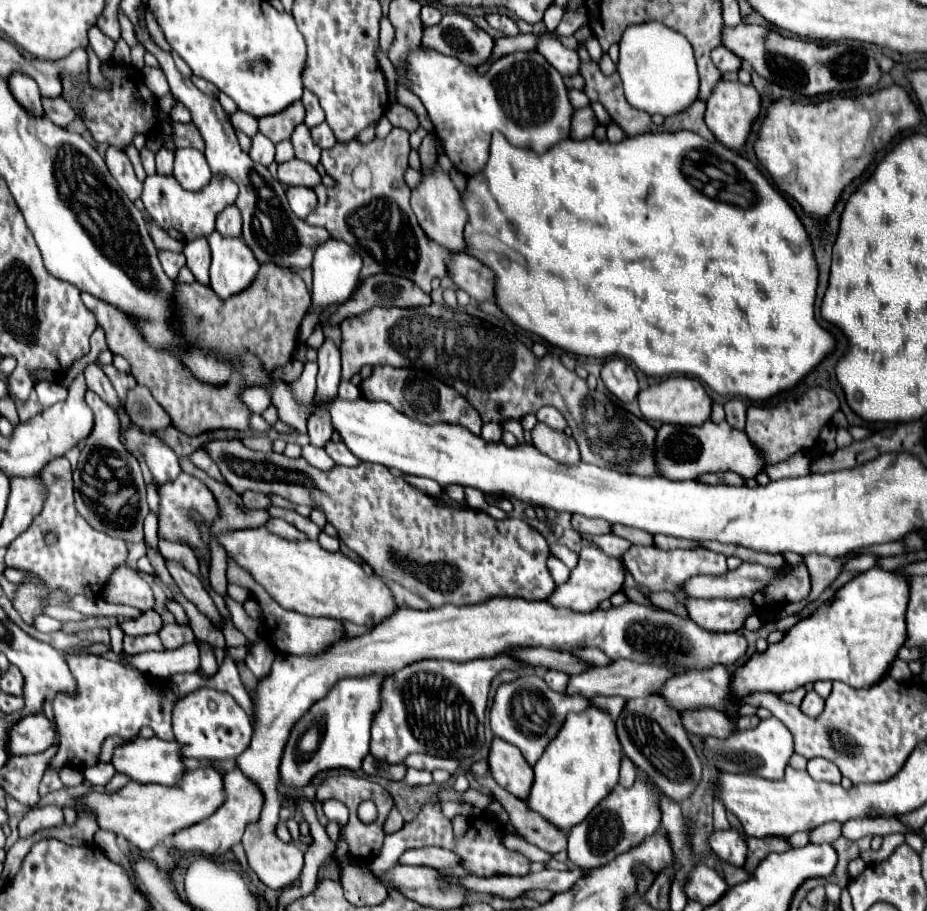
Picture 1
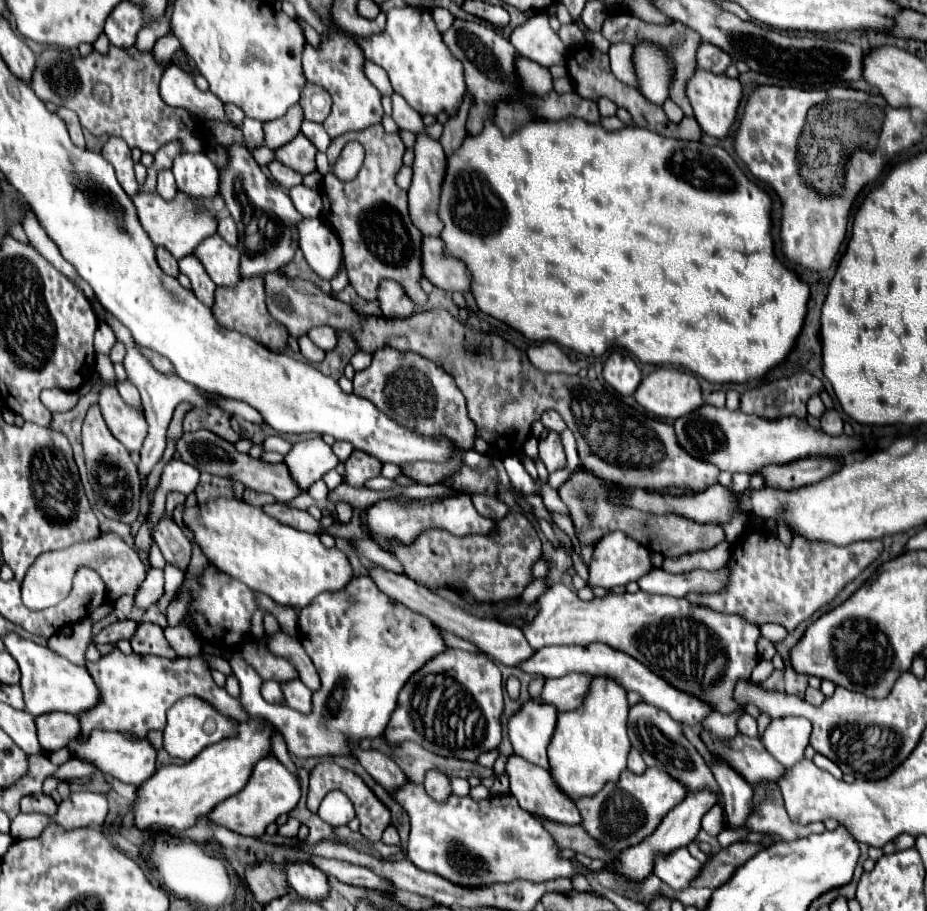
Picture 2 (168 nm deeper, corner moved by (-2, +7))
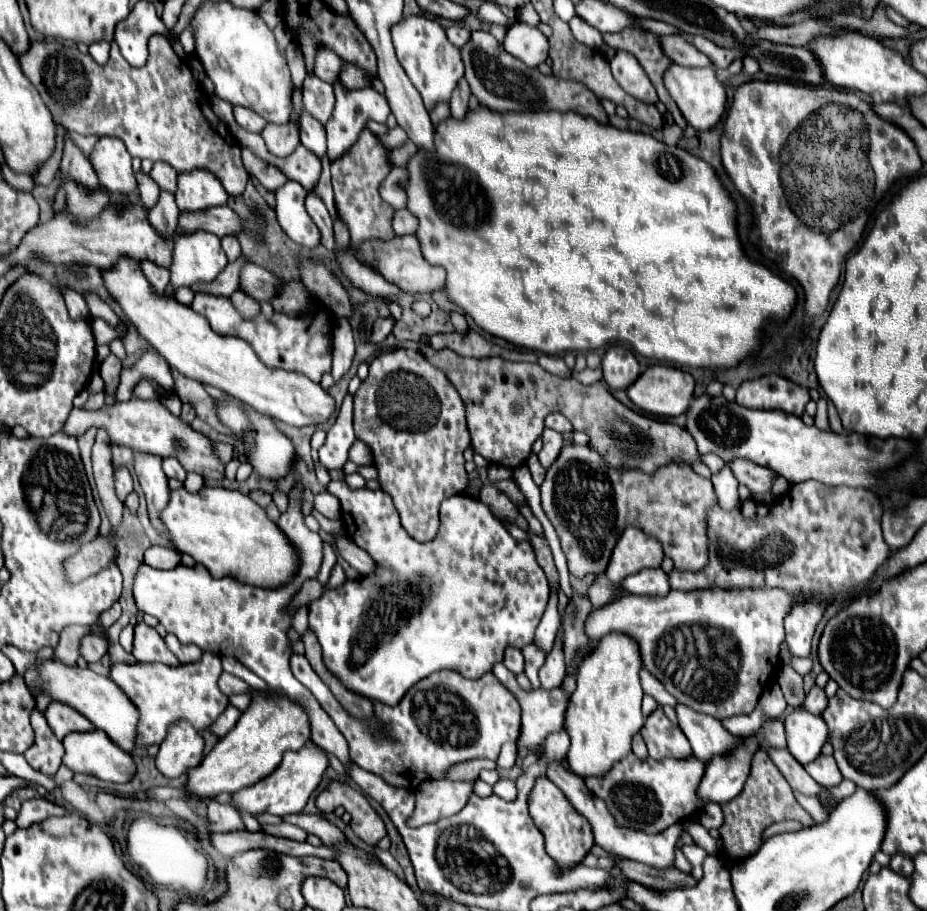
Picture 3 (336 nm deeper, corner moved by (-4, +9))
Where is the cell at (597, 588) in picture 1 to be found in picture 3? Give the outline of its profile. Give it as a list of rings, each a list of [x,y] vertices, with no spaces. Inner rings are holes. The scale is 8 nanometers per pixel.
[[[630,526],[624,530],[612,552],[606,576],[614,584],[620,584],[624,576],[636,574],[644,568],[658,568],[662,560],[664,552],[660,548],[660,542],[646,532],[640,532],[640,528]]]

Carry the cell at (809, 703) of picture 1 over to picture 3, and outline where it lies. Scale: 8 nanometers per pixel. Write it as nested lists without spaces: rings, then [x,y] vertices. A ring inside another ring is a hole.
[[[814,686],[814,688],[806,694],[804,708],[806,708],[808,712],[812,712],[812,714],[822,714],[826,706],[828,706],[828,698],[826,698],[824,690],[818,688],[818,686]]]

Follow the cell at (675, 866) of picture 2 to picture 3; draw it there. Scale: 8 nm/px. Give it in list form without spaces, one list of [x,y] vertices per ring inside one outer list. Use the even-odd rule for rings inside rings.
[[[552,762],[548,766],[548,778],[564,792],[564,796],[570,800],[570,804],[576,808],[578,814],[582,814],[594,832],[594,842],[596,846],[600,846],[602,850],[606,850],[608,854],[620,854],[624,858],[654,866],[654,868],[668,868],[674,862],[674,848],[678,842],[678,836],[682,832],[682,826],[679,823],[666,828],[660,834],[646,834],[646,832],[632,832],[630,828],[624,828],[620,824],[616,824],[616,818],[608,812],[608,806],[604,806],[604,800],[600,800],[598,796],[594,796],[592,792],[588,792],[584,780],[580,780],[580,776],[568,772],[566,768],[562,768],[560,762]]]

